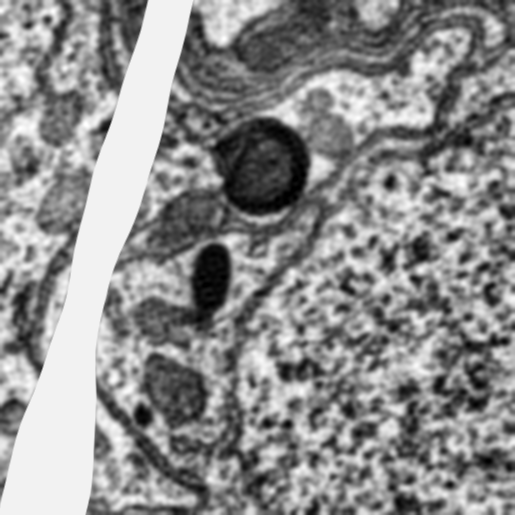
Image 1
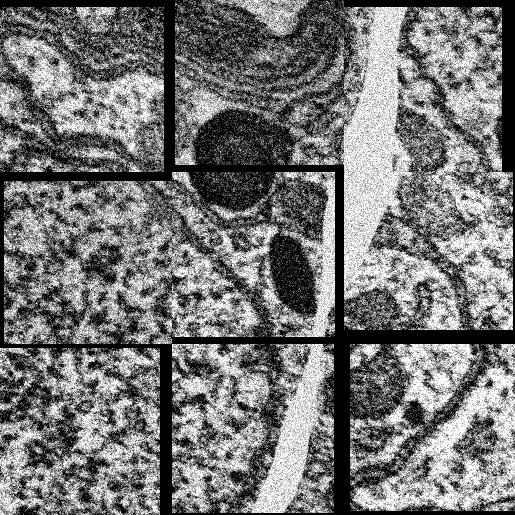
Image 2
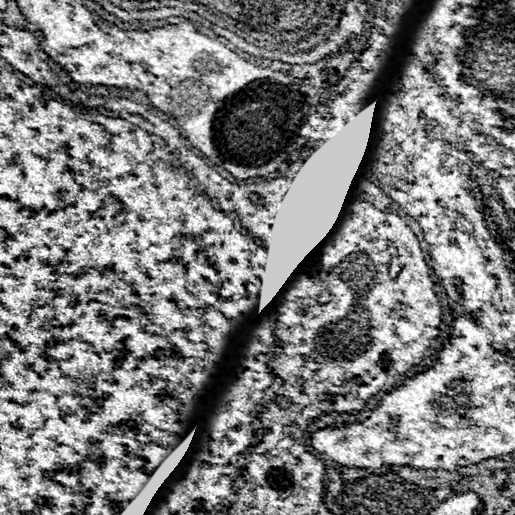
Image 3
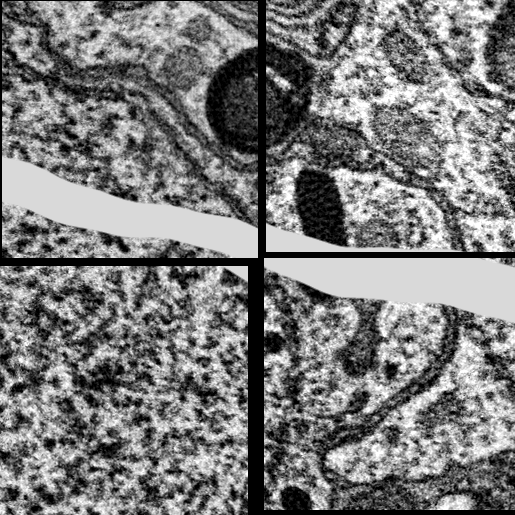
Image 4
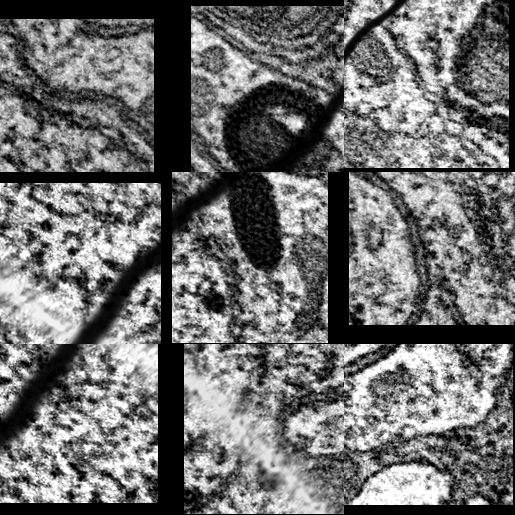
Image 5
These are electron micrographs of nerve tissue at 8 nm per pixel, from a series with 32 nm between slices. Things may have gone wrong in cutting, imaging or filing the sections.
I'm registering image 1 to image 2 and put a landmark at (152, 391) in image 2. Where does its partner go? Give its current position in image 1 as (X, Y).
(337, 384)

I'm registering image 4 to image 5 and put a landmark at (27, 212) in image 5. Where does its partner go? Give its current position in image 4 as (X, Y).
(42, 230)

